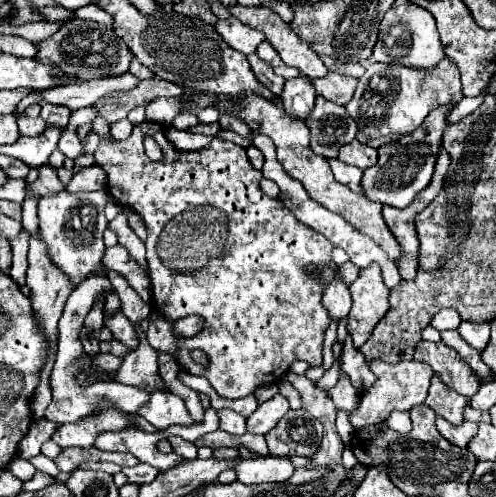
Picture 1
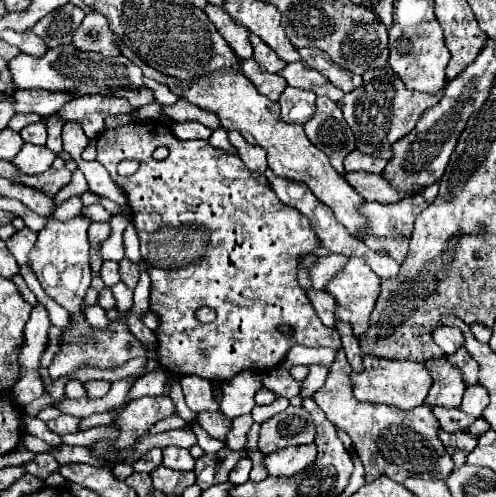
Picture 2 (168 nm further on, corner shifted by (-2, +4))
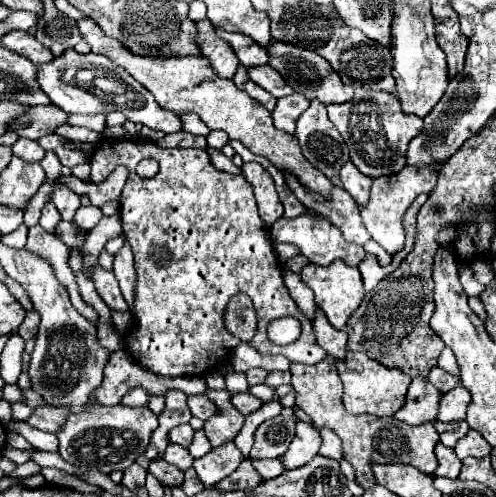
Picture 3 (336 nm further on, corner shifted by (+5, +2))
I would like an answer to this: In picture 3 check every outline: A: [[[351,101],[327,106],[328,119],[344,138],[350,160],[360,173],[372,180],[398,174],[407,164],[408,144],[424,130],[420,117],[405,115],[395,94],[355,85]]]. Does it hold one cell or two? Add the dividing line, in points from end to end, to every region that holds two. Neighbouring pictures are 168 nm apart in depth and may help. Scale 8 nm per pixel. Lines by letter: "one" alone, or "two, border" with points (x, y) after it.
A: one

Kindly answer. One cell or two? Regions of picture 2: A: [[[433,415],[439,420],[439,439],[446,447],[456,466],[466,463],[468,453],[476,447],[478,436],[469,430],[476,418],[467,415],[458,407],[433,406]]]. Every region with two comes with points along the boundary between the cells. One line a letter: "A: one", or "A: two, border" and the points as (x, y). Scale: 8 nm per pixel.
A: two, border (441, 428), (450, 431), (457, 429), (467, 430)

